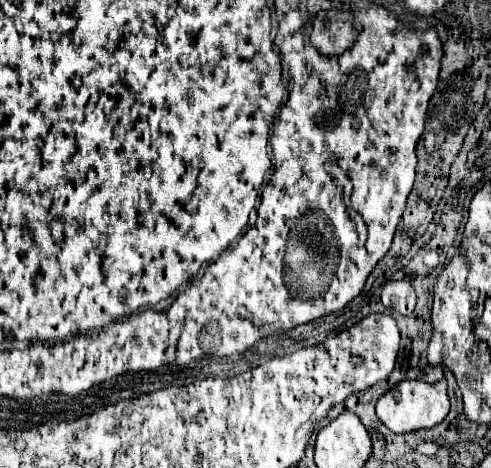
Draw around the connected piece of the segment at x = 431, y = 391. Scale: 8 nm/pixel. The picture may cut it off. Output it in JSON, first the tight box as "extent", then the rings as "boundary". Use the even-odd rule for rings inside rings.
{"extent":[377,380,449,434],"boundary":[[[403,380],[393,386],[387,394],[383,394],[377,402],[377,416],[379,420],[395,434],[407,434],[421,428],[433,428],[449,412],[449,396],[447,396],[447,382],[421,382],[421,380]]]}

